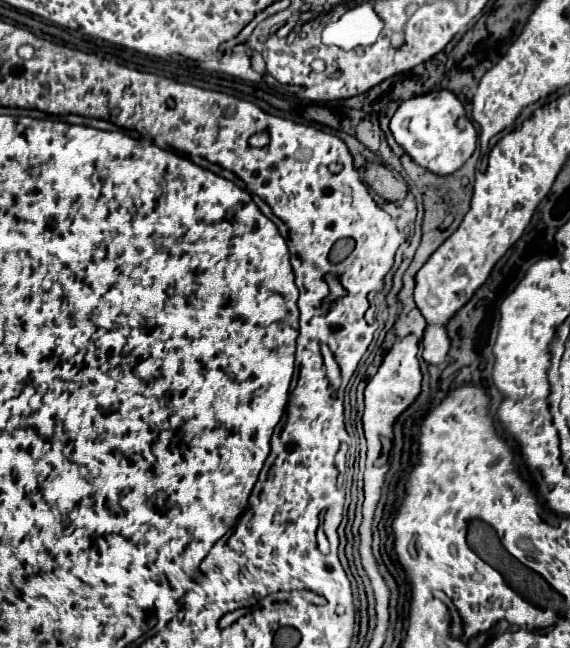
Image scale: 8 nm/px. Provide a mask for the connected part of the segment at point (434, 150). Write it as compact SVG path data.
M437 90L405 100L393 114L389 126L397 144L413 158L413 162L441 176L459 170L477 146L477 132L465 116L463 104L451 90Z

